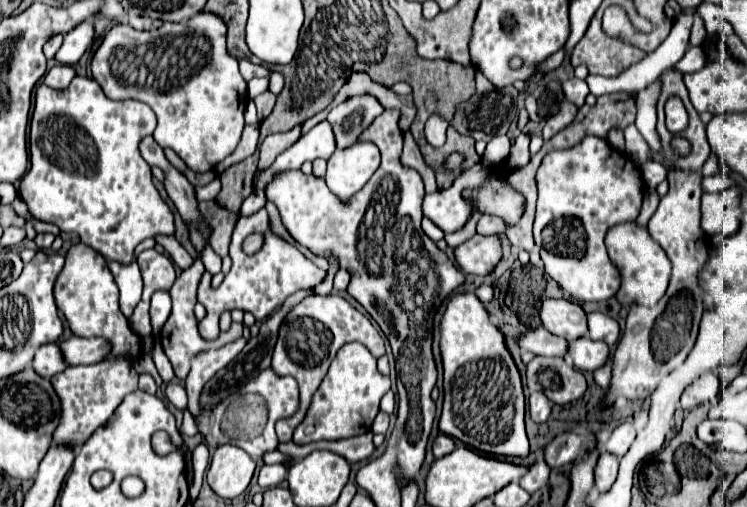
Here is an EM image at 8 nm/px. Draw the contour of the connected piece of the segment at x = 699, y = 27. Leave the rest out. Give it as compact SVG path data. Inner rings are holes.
M696 14L694 16L694 26L692 26L692 34L690 34L690 46L700 46L706 38L706 30L704 30L704 22L702 18Z

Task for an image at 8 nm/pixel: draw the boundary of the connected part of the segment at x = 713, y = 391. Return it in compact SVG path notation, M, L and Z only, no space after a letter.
M706 372L700 378L696 378L696 382L692 382L690 386L684 388L682 396L680 396L680 406L684 410L692 410L698 404L704 404L708 400L712 400L714 396L718 398L720 394L720 380L714 372Z

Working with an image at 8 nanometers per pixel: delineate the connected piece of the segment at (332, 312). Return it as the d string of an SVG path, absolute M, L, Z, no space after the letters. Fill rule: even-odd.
M312 294L312 296L304 298L298 306L294 306L290 310L290 314L284 318L284 322L280 326L276 348L274 348L272 368L276 374L296 378L298 388L300 388L300 406L298 406L296 414L292 414L292 418L282 418L280 422L276 422L276 434L278 434L280 442L292 440L292 432L306 416L312 394L318 390L318 384L326 376L332 358L348 342L364 344L376 358L380 358L384 354L384 342L382 342L378 330L372 326L372 322L364 314L360 314L342 296Z

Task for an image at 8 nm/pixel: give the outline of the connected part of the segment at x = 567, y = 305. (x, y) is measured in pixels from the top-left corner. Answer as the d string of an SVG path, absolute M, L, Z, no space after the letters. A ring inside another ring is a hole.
M544 298L540 306L540 320L550 334L566 338L568 342L588 332L586 312L576 302L564 298Z

